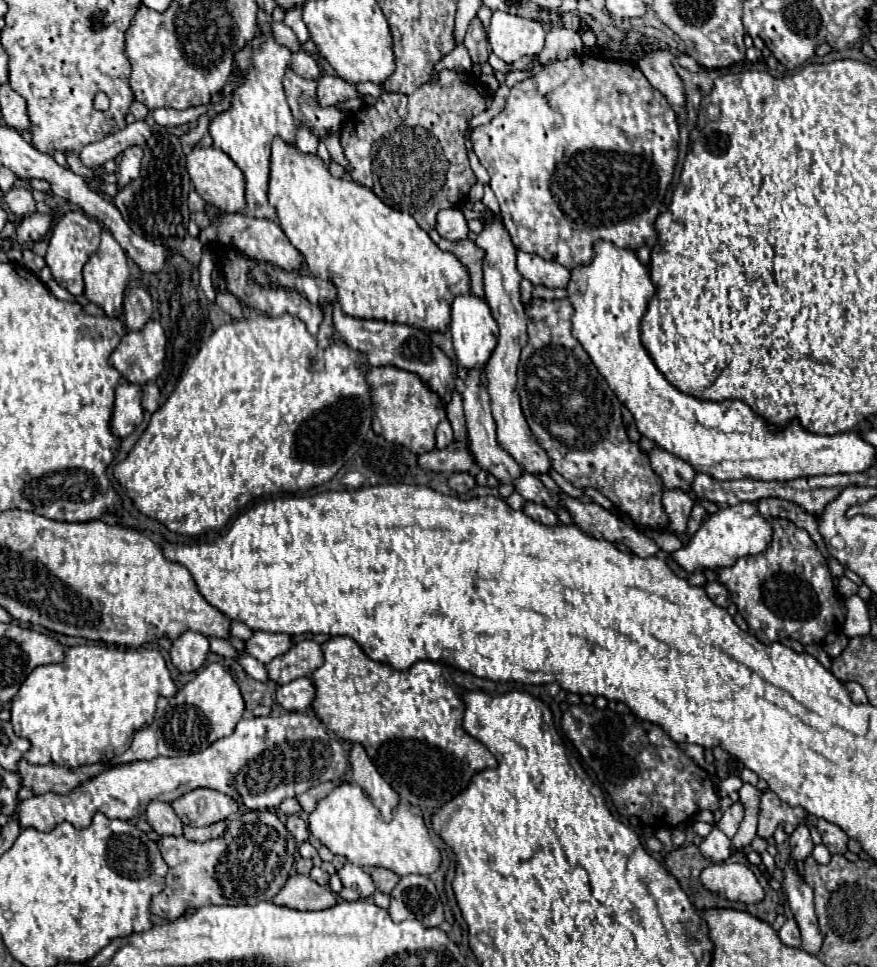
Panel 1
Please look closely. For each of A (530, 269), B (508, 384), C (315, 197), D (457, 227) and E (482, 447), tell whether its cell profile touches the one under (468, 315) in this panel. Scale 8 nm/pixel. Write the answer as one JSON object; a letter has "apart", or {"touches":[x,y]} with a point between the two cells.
{"A":"apart","B":{"touches":[498,329]},"C":{"touches":[451,307]},"D":"apart","E":{"touches":[476,368]}}

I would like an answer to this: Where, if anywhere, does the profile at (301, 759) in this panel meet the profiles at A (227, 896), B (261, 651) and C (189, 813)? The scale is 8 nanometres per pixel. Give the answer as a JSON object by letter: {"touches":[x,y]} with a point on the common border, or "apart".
{"A":{"touches":[261,810]},"B":"apart","C":{"touches":[211,789]}}

